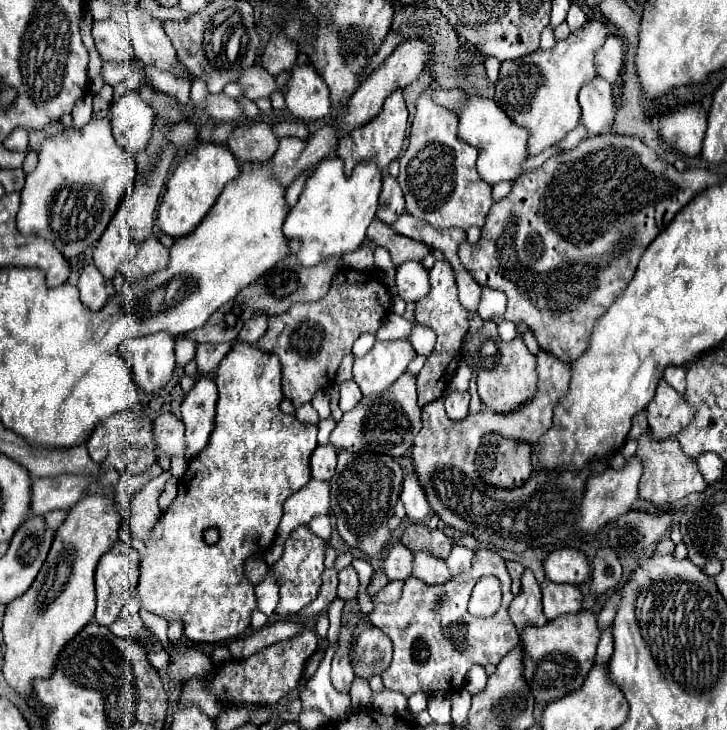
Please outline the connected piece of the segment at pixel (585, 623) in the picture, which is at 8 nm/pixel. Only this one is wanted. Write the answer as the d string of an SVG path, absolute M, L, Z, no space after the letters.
M580 611L574 615L562 615L548 621L544 627L528 627L520 635L520 647L524 649L524 677L532 689L536 703L550 703L582 687L588 671L594 667L596 647L600 641L600 627L596 613Z

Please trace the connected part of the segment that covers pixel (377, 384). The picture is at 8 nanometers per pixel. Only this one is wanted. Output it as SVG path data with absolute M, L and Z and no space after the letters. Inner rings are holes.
M406 339L376 341L364 357L354 359L354 381L364 395L378 395L406 371L414 355L416 351Z

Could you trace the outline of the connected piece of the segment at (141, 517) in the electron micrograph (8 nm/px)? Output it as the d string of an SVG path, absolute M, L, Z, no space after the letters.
M163 471L162 475L150 479L134 497L132 497L132 533L138 539L146 539L148 537L148 529L154 525L154 519L158 519L160 515L160 507L158 507L158 497L164 489L164 483L170 479L171 473Z

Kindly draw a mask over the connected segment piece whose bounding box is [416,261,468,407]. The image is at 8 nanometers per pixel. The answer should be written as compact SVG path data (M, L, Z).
M436 261L436 265L430 269L430 293L416 303L416 321L434 329L434 333L438 335L434 351L426 357L426 363L416 377L418 403L420 403L420 407L424 407L426 403L436 401L444 395L444 391L446 391L448 383L452 381L456 367L462 359L462 355L460 355L462 339L468 333L468 311L458 301L458 287L456 287L456 279L454 279L454 271L452 271L450 263Z

